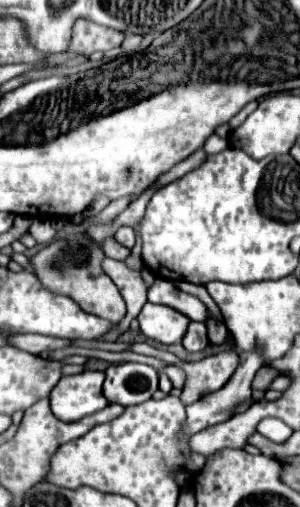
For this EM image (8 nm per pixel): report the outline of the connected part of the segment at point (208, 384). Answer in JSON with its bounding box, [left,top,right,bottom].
[130,342,238,404]

